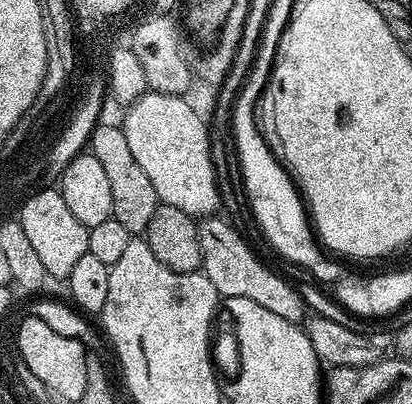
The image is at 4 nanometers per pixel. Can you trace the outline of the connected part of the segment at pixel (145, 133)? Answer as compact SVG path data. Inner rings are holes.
M149 91L135 102L128 104L123 120L127 145L131 145L131 154L143 168L143 173L151 177L151 185L155 185L155 193L161 203L175 205L175 209L183 209L183 213L194 217L209 217L219 207L217 178L213 172L213 158L209 152L209 127L206 120L200 119L188 108L179 95L164 95L158 91Z

